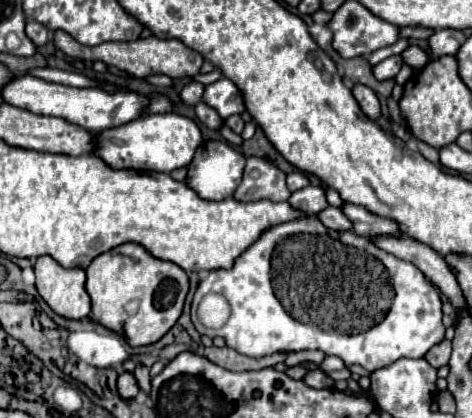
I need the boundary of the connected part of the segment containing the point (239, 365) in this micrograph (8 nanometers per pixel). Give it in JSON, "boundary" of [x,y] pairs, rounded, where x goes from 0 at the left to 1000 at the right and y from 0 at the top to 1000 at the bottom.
{"boundary":[[[436,830],[432,835],[432,854],[445,859],[449,868],[475,878],[475,883],[496,883],[496,888],[530,888],[530,883],[559,883],[559,878],[576,878],[593,864],[606,859],[606,844],[581,844],[572,854],[551,854],[551,859],[534,859],[521,849],[508,849],[504,840],[487,835],[487,830]]]}

